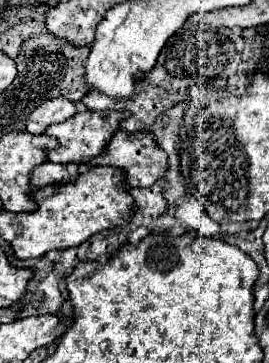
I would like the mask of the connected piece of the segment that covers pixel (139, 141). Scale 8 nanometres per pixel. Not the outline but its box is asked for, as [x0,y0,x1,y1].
[89,131,167,187]

